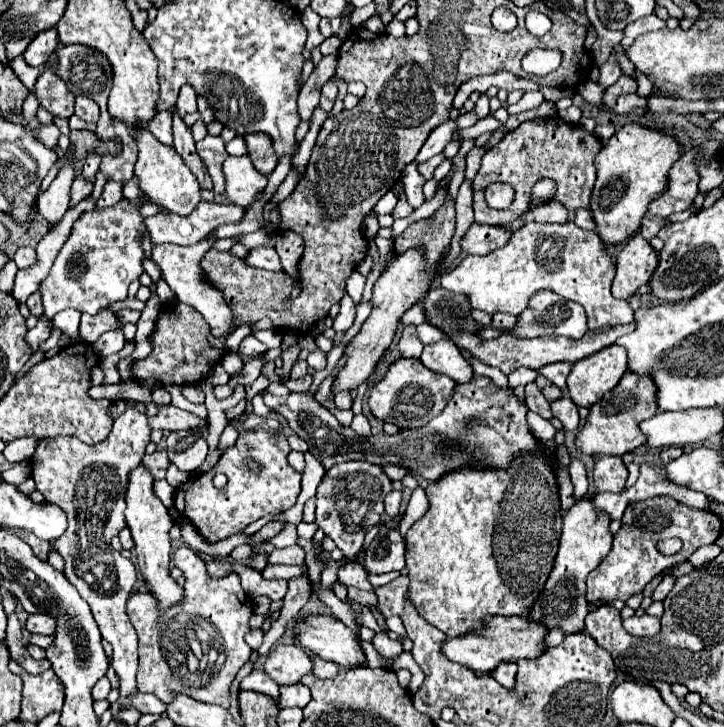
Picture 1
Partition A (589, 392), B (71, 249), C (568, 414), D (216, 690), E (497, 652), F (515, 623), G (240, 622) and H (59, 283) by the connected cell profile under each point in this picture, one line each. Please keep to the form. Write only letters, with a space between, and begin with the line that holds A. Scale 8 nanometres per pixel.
A
B H
C
D G
E F

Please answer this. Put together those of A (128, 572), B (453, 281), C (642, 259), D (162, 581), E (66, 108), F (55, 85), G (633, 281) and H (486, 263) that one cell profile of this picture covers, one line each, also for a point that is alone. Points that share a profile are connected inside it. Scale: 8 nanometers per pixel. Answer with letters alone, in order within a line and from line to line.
A
B H
C G
D
E F

